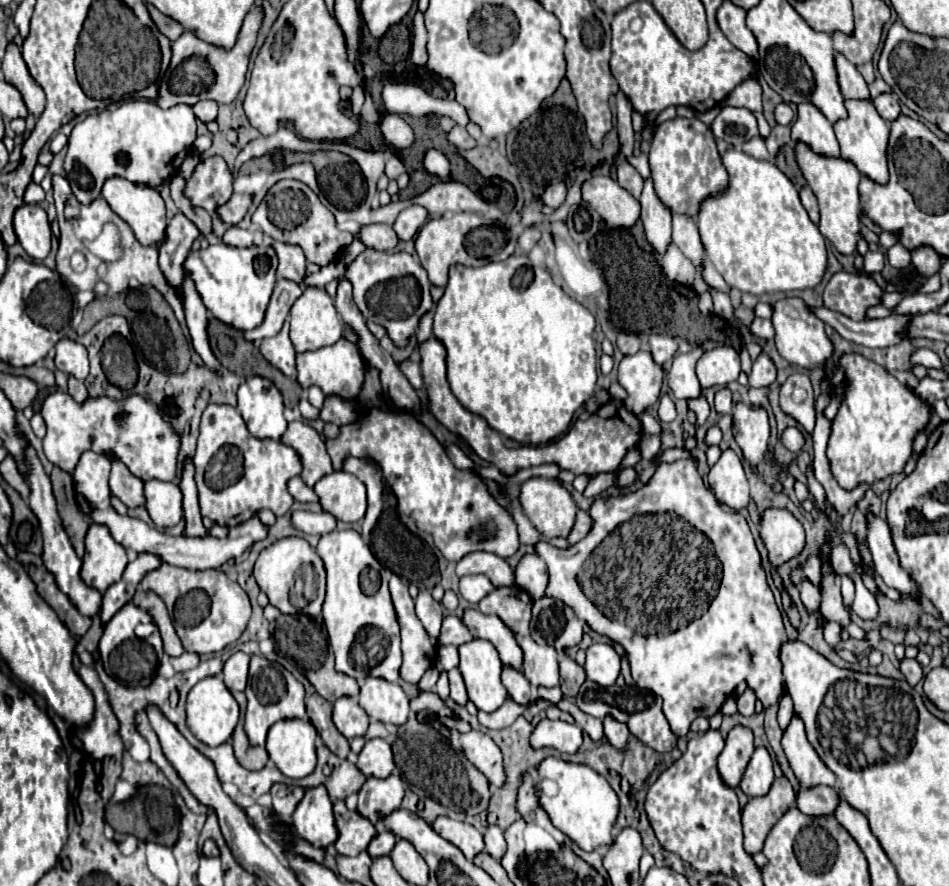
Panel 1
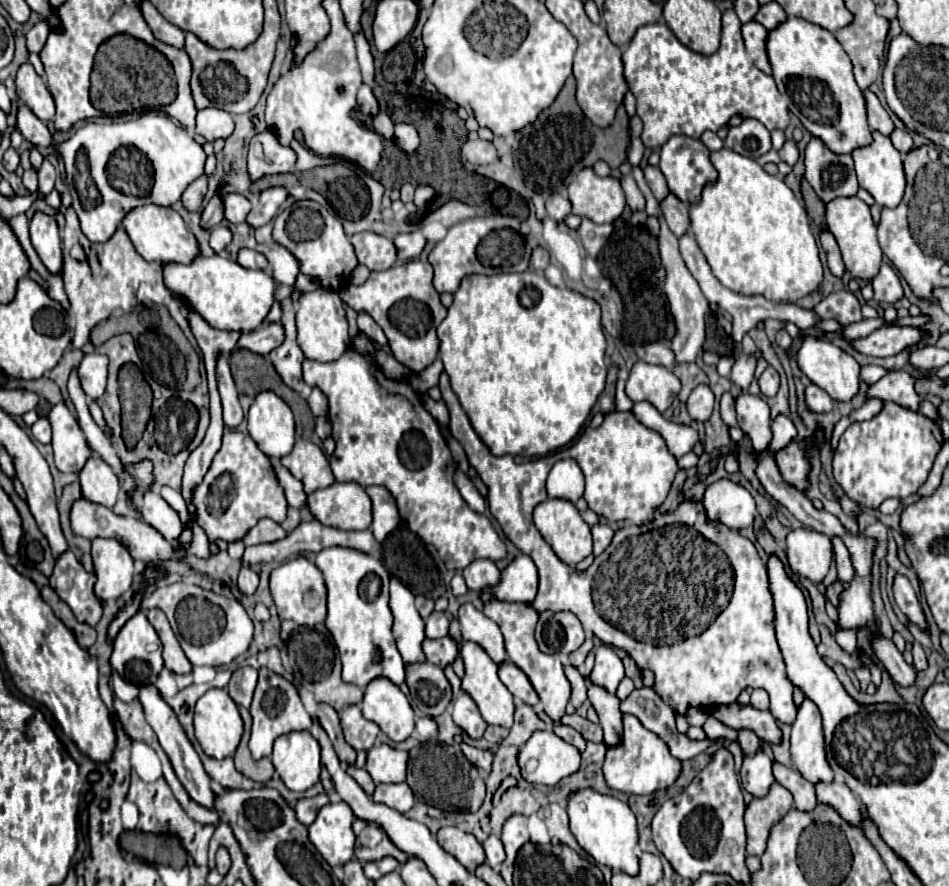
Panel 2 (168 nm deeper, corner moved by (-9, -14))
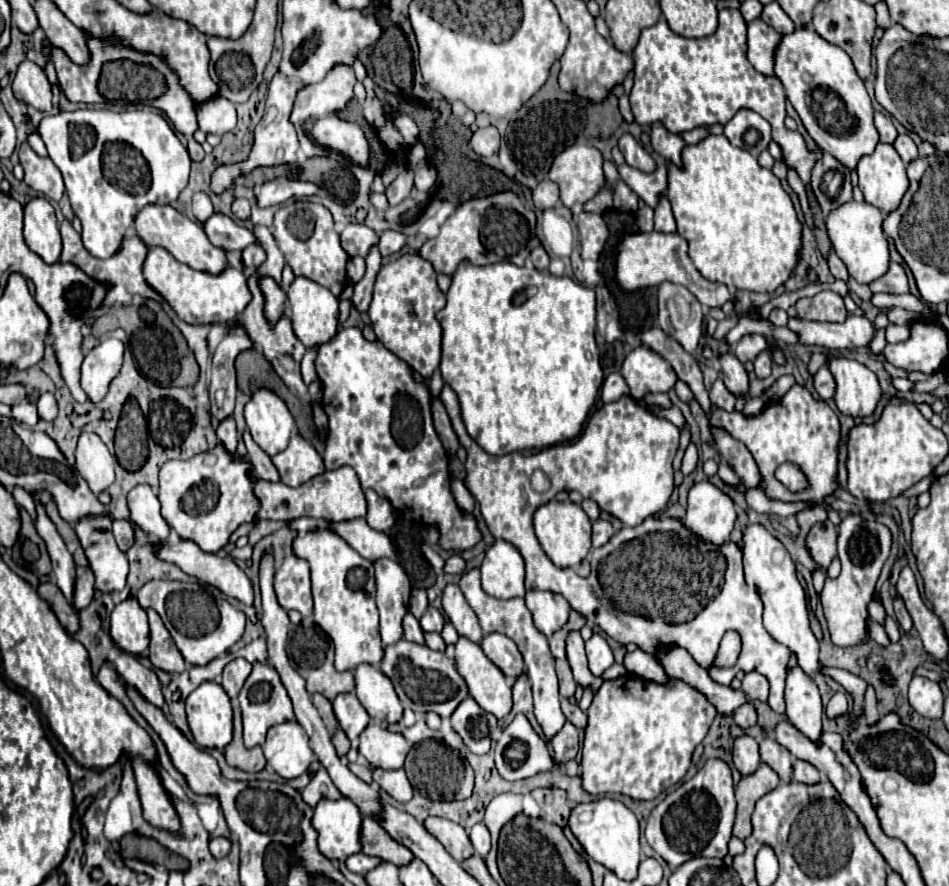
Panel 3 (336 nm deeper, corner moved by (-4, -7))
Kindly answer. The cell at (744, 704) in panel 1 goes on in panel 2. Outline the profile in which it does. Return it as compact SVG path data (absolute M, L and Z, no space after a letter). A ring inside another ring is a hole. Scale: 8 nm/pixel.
M753 690L751 692L751 706L757 710L767 710L769 708L769 696L765 690Z

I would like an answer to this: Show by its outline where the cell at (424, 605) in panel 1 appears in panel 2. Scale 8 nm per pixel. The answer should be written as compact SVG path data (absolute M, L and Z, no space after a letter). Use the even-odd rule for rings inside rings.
M433 612L425 620L425 636L427 638L443 638L449 634L449 620L443 612Z

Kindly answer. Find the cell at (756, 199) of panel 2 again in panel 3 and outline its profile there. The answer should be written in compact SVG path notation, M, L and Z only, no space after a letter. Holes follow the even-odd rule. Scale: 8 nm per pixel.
M708 135L704 137L700 143L696 145L686 145L684 151L682 151L682 165L676 167L674 163L666 163L666 169L668 169L668 199L670 199L670 205L672 205L672 213L674 213L674 219L676 219L676 231L678 235L682 235L686 241L688 241L688 255L694 263L694 267L698 269L698 273L708 279L708 281L718 281L718 283L724 283L728 285L730 289L746 289L746 291L758 291L758 293L770 293L774 291L778 285L782 285L798 257L796 253L800 251L800 223L796 219L796 211L792 207L792 201L788 197L788 193L782 189L780 181L774 177L774 173L770 169L764 169L760 167L758 159L754 155L750 155L748 151L740 149L740 147L734 147L726 135Z

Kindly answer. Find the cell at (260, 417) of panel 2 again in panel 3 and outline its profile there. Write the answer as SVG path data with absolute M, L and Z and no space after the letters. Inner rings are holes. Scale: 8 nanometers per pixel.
M268 389L256 391L248 401L244 415L254 441L264 453L274 457L286 449L294 431L294 417L276 393Z

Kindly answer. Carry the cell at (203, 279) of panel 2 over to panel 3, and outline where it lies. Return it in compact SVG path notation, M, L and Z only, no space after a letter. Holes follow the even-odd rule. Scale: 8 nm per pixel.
M154 247L148 251L144 259L144 279L156 293L160 293L168 301L168 305L176 311L176 315L190 325L234 321L252 299L242 269L228 267L220 275L202 273L176 261L164 247Z

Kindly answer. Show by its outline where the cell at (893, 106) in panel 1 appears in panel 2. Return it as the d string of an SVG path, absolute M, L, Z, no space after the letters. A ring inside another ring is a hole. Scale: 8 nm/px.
M895 128L893 134L891 134L891 140L893 140L893 146L895 146L899 152L909 152L909 150L913 148L913 140L911 140L909 132L905 132L905 130Z

